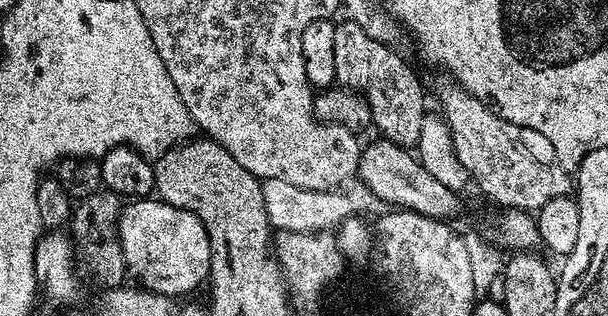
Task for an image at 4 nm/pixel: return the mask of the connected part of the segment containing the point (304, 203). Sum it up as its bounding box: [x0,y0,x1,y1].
[261,179,368,233]

